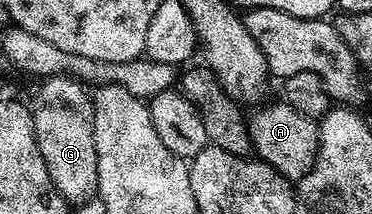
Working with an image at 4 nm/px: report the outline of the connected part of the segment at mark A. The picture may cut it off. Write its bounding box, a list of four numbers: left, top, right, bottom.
[248,101,320,181]

